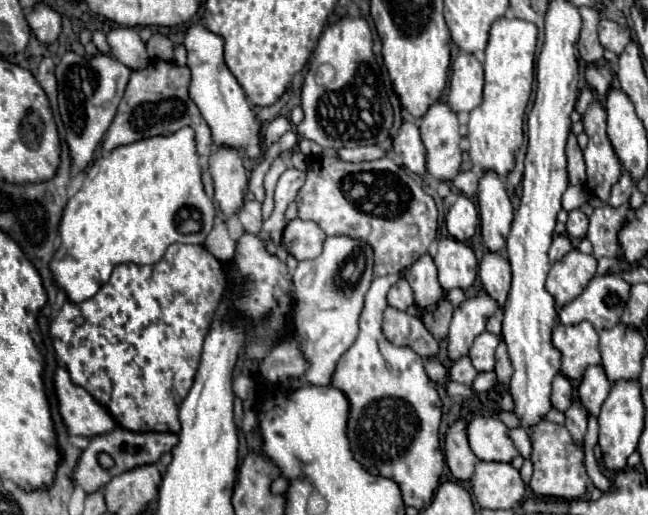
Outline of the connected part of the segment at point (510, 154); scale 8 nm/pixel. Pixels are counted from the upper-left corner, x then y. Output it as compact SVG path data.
M500 18L490 30L484 60L484 100L470 112L468 140L470 160L482 172L494 170L506 176L514 168L514 154L524 140L524 110L534 82L534 54L536 54L538 28L532 22L518 18Z

